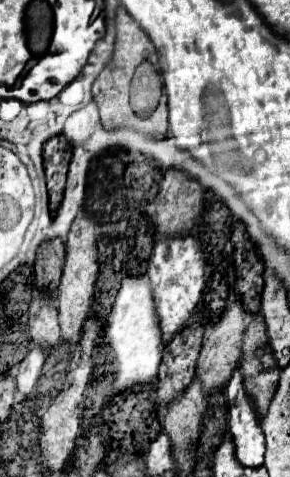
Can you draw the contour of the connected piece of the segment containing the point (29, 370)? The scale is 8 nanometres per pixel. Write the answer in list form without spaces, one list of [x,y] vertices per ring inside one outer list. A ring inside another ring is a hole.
[[[33,345],[31,351],[25,355],[25,359],[17,365],[15,381],[17,381],[17,391],[23,399],[27,399],[31,395],[37,379],[41,377],[41,369],[43,369],[45,359],[47,359],[47,351],[39,345]]]

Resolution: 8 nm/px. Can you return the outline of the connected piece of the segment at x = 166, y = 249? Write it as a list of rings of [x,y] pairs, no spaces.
[[[193,237],[159,241],[155,245],[153,255],[149,259],[147,275],[151,279],[155,311],[159,317],[163,343],[169,343],[181,329],[185,329],[189,319],[195,315],[201,293],[203,293],[203,285],[205,285],[203,273],[205,273],[203,251],[199,249],[199,243]]]

